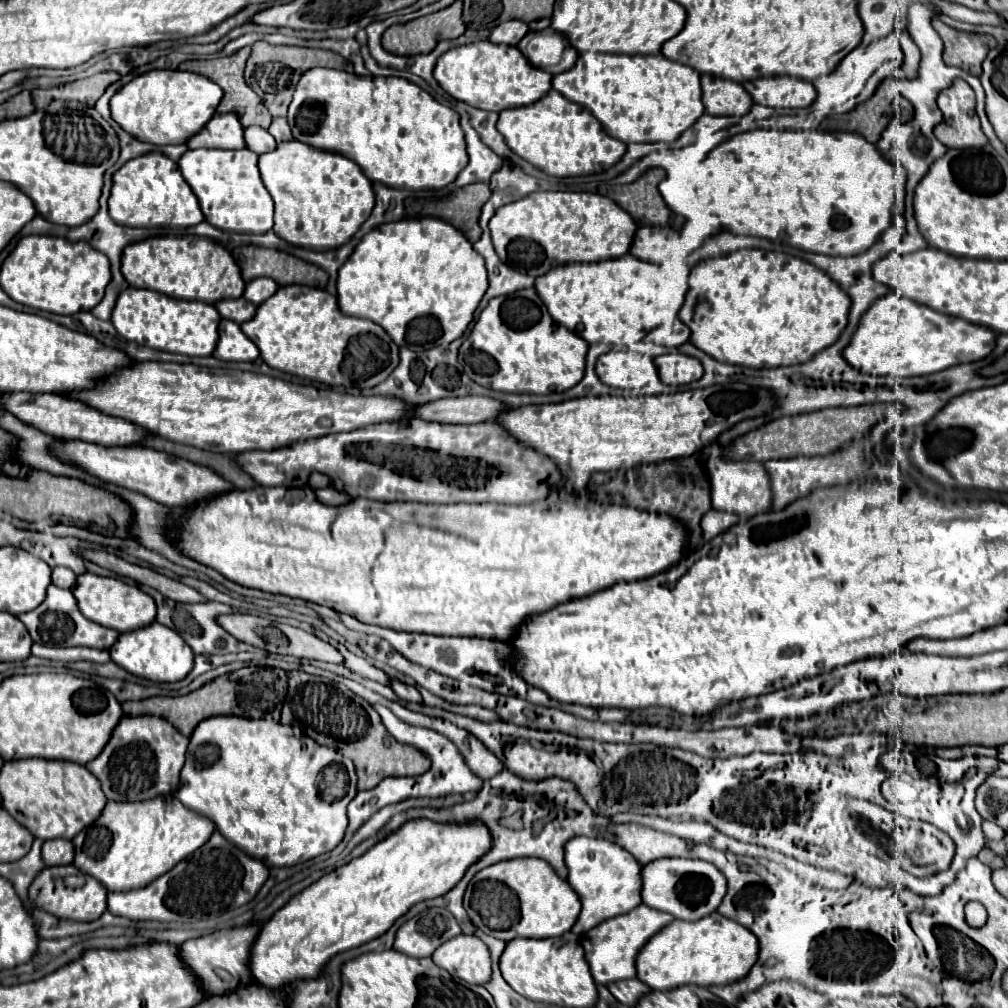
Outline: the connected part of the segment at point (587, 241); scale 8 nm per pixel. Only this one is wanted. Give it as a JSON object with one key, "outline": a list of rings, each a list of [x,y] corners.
{"outline":[[[536,191],[526,195],[520,201],[508,203],[500,207],[490,219],[488,227],[492,229],[492,243],[502,263],[512,267],[514,271],[540,277],[548,273],[552,267],[572,261],[604,261],[612,257],[622,257],[628,253],[632,237],[636,233],[634,219],[618,207],[612,199],[602,197],[598,193],[576,193],[576,191]]]}

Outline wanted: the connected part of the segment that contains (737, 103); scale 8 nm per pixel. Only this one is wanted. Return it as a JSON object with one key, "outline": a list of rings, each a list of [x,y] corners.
{"outline":[[[702,75],[702,103],[710,115],[746,115],[752,97],[736,81]]]}

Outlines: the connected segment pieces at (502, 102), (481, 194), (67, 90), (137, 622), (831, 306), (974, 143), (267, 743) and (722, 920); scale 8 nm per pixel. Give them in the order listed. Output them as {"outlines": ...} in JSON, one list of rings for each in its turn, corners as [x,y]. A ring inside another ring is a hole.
{"outlines":[[[[486,39],[446,51],[434,67],[434,79],[454,99],[464,101],[476,109],[500,113],[502,109],[524,107],[542,99],[550,91],[552,75],[532,67],[516,47],[492,43]]],[[[486,183],[466,185],[452,191],[444,201],[428,201],[422,215],[432,215],[444,219],[446,223],[460,229],[470,243],[480,239],[482,229],[478,227],[478,217],[484,201],[488,201],[490,189]]],[[[114,71],[98,73],[88,79],[72,81],[72,83],[54,87],[54,89],[44,89],[44,91],[38,89],[38,91],[34,91],[34,101],[38,105],[40,101],[48,101],[48,99],[76,99],[76,101],[84,101],[86,105],[94,105],[102,97],[106,87],[118,79],[120,79],[120,75]]],[[[84,573],[78,577],[76,587],[74,587],[74,597],[78,601],[78,607],[82,611],[82,615],[102,627],[110,627],[116,629],[118,633],[128,633],[128,631],[136,631],[140,627],[146,627],[154,621],[156,617],[156,603],[154,599],[140,591],[134,585],[128,585],[120,579],[112,579],[112,577],[98,577],[92,573]]],[[[740,249],[696,263],[688,277],[686,301],[680,309],[680,321],[690,327],[690,343],[694,347],[722,363],[752,369],[798,365],[808,361],[808,357],[814,357],[822,347],[836,341],[846,325],[846,315],[848,295],[824,271],[798,257],[762,249]]],[[[956,79],[948,89],[938,95],[938,107],[944,115],[942,123],[934,127],[934,135],[946,147],[968,149],[984,147],[988,143],[986,135],[980,129],[980,121],[974,111],[976,97],[972,87]]],[[[232,715],[210,717],[200,721],[190,737],[186,763],[180,773],[180,785],[174,795],[182,801],[184,807],[212,819],[216,829],[246,855],[262,861],[266,867],[292,867],[332,851],[344,837],[344,831],[348,827],[348,797],[354,797],[354,791],[346,791],[344,799],[328,801],[326,789],[322,789],[324,765],[338,761],[342,761],[342,757],[334,749],[322,747],[306,735],[286,737],[278,723],[268,723],[262,719],[242,719]],[[316,777],[320,777],[318,795],[326,803],[316,797]]],[[[712,913],[700,921],[672,921],[658,931],[636,957],[636,977],[650,989],[670,991],[682,985],[728,985],[742,979],[756,961],[754,935],[736,921]]]]}

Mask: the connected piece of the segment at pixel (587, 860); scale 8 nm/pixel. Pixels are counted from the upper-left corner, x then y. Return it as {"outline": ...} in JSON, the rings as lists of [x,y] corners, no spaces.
{"outline":[[[572,837],[564,845],[564,861],[568,867],[568,883],[578,893],[582,911],[572,927],[572,933],[582,935],[598,923],[628,913],[636,905],[640,905],[640,869],[642,865],[626,853],[620,845],[606,839],[590,839],[590,837]]]}

